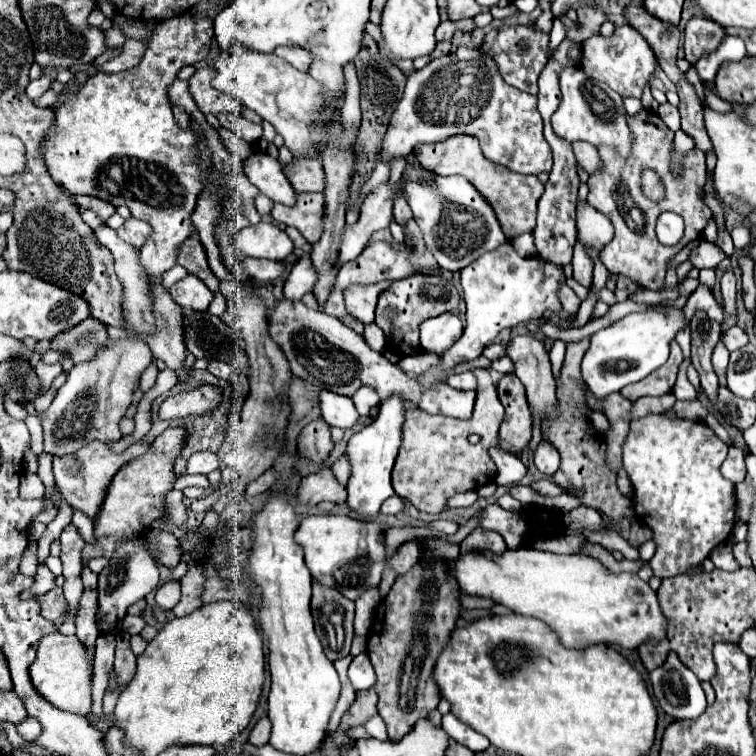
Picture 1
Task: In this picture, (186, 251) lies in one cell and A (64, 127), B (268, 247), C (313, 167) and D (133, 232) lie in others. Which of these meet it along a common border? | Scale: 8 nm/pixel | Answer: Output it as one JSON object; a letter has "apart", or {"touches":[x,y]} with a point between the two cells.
{"A":{"touches":[181,243]},"B":"apart","C":"apart","D":"apart"}

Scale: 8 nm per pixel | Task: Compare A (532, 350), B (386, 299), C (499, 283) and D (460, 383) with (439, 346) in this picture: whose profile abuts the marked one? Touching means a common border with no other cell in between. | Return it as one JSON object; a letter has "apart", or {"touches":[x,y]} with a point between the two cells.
{"A":"apart","B":{"touches":[427,319]},"C":{"touches":[454,342]},"D":"apart"}

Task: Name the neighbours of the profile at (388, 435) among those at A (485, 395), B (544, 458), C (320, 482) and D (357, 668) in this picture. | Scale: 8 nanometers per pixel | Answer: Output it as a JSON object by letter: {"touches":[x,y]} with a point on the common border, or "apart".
{"A":{"touches":[397,453]},"B":"apart","C":{"touches":[346,495]},"D":"apart"}

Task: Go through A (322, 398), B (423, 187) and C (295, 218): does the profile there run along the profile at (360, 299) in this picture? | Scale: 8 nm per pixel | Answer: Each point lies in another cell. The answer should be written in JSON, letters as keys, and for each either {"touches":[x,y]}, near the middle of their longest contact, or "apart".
{"A":"apart","B":"apart","C":"apart"}

